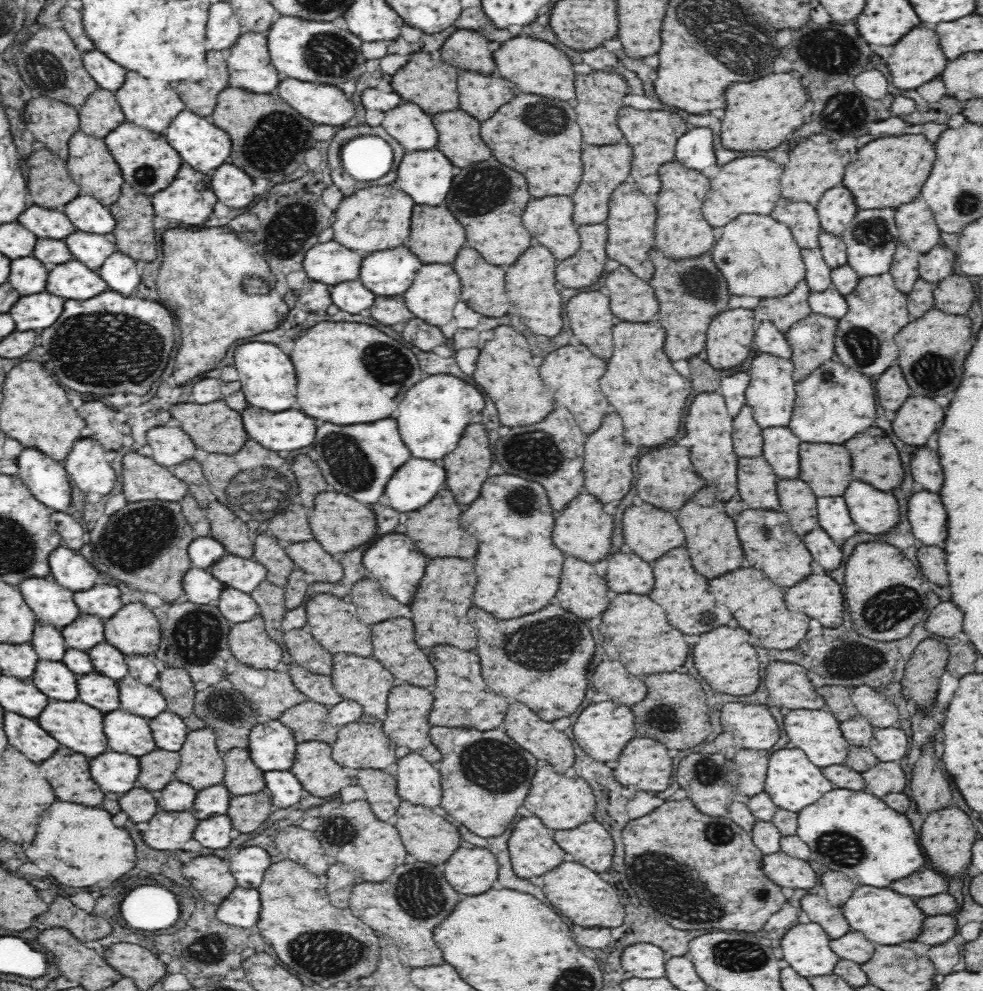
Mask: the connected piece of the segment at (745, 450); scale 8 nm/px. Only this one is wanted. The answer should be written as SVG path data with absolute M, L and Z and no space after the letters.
M744 405L733 420L733 448L738 456L760 456L762 454L762 428L752 416L752 407Z

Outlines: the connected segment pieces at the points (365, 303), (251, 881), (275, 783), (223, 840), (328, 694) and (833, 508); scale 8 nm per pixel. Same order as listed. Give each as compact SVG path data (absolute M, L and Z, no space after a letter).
M360 280L341 282L340 286L329 286L333 304L338 306L340 310L344 310L344 312L350 312L350 314L358 314L358 312L370 308L374 298L376 298L370 290L364 288L364 284Z
M242 846L232 858L229 868L242 888L257 889L262 884L266 869L271 866L270 854L258 846Z
M270 770L264 774L266 786L270 788L270 797L274 806L278 808L288 808L296 802L300 802L304 788L300 786L300 782L294 778L292 772L280 772L280 770Z
M214 816L214 818L199 819L200 824L196 826L193 838L198 840L204 848L227 848L232 838L232 822L228 816Z
M296 662L289 664L287 672L294 686L303 692L308 700L319 702L328 707L334 706L342 700L328 675L312 673Z
M840 496L820 498L817 514L819 526L838 544L859 532L858 525L850 518L844 498L840 498Z

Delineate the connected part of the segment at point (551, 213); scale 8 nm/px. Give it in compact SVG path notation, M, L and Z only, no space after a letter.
M568 196L532 200L524 212L524 226L536 236L548 236L536 240L558 260L566 260L578 252L580 236L572 220L572 200Z

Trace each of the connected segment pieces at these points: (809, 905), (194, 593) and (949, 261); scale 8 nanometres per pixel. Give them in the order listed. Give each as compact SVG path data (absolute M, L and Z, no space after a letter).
M806 894L800 900L802 910L808 914L810 922L823 926L826 934L831 939L840 938L850 932L848 922L844 920L842 908L834 908L826 902L826 898L818 894Z
M191 567L182 578L185 599L194 604L216 604L225 587L207 569Z
M938 243L926 254L920 254L918 272L928 282L935 284L953 274L955 253L944 243Z

